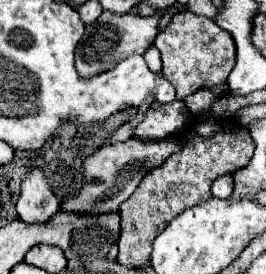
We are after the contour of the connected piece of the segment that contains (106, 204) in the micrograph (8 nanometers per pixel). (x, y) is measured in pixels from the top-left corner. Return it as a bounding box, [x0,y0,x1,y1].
[61,138,181,216]

